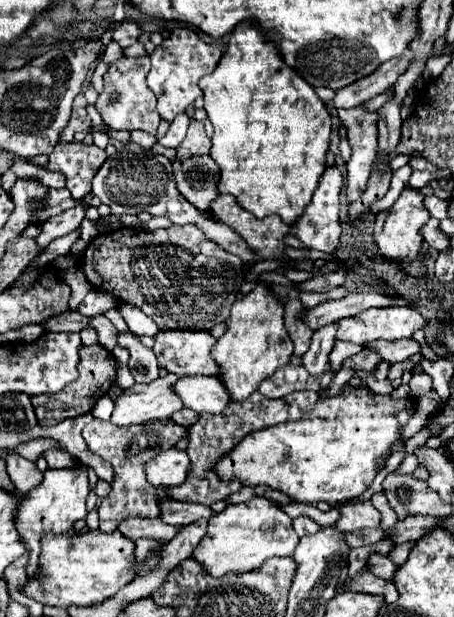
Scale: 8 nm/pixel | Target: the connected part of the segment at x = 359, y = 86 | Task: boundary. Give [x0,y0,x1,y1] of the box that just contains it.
[329,47,413,109]

